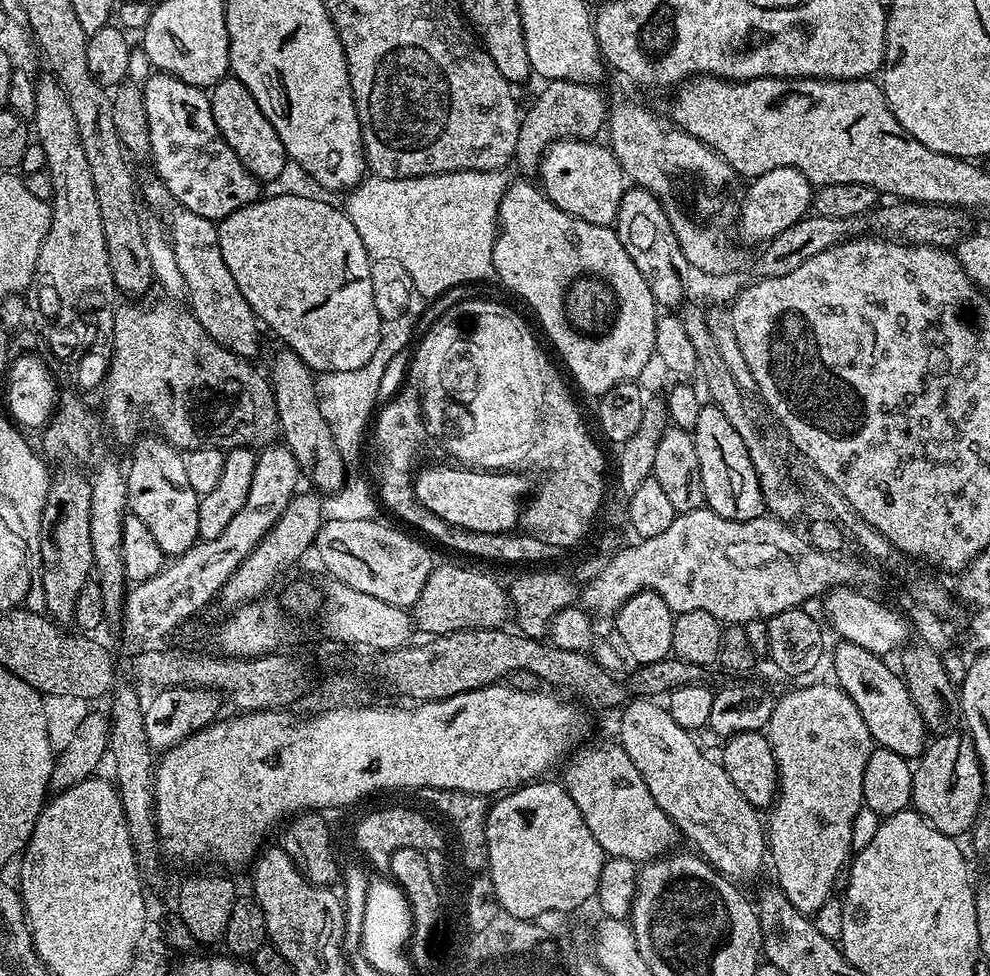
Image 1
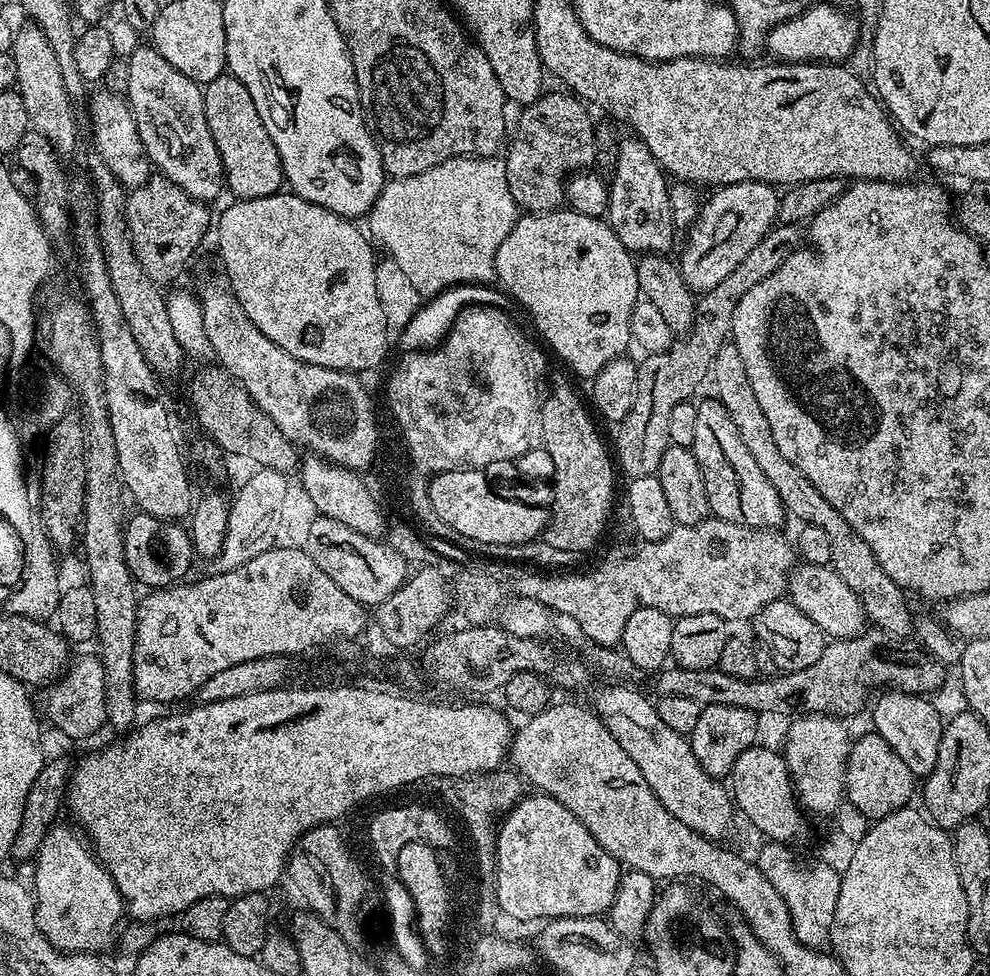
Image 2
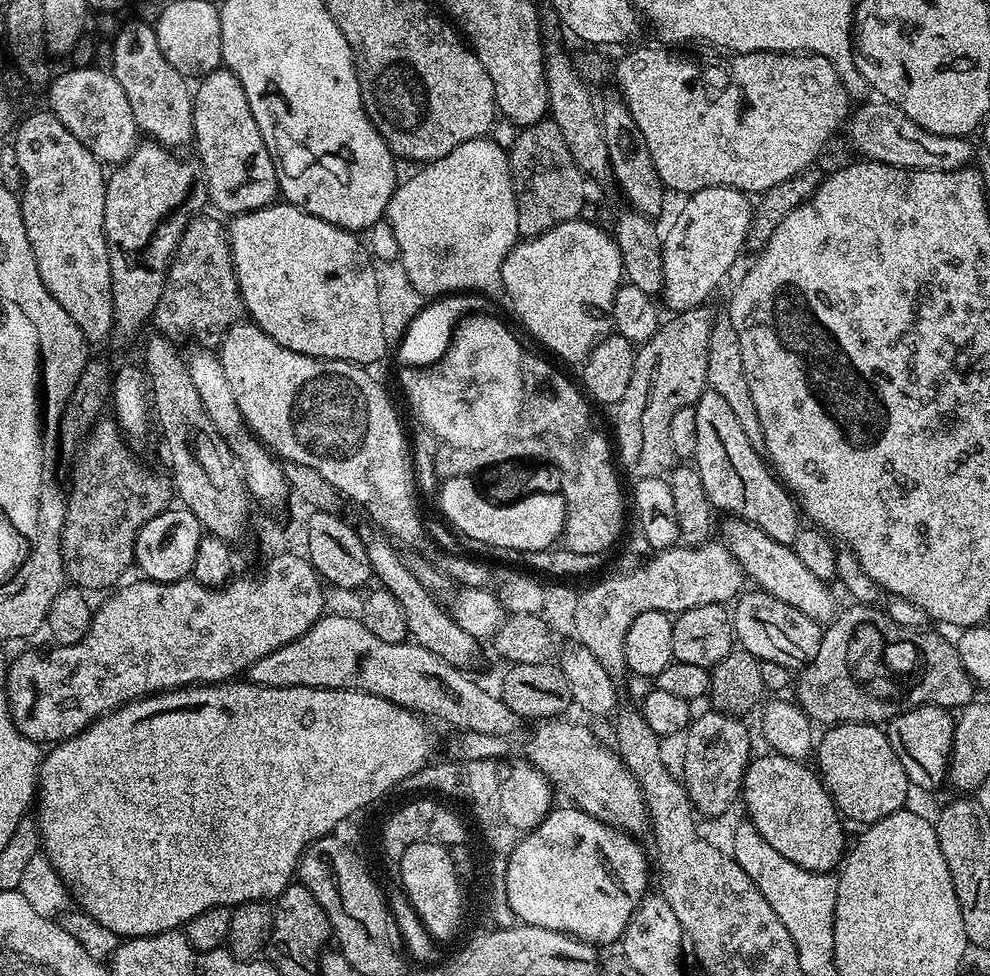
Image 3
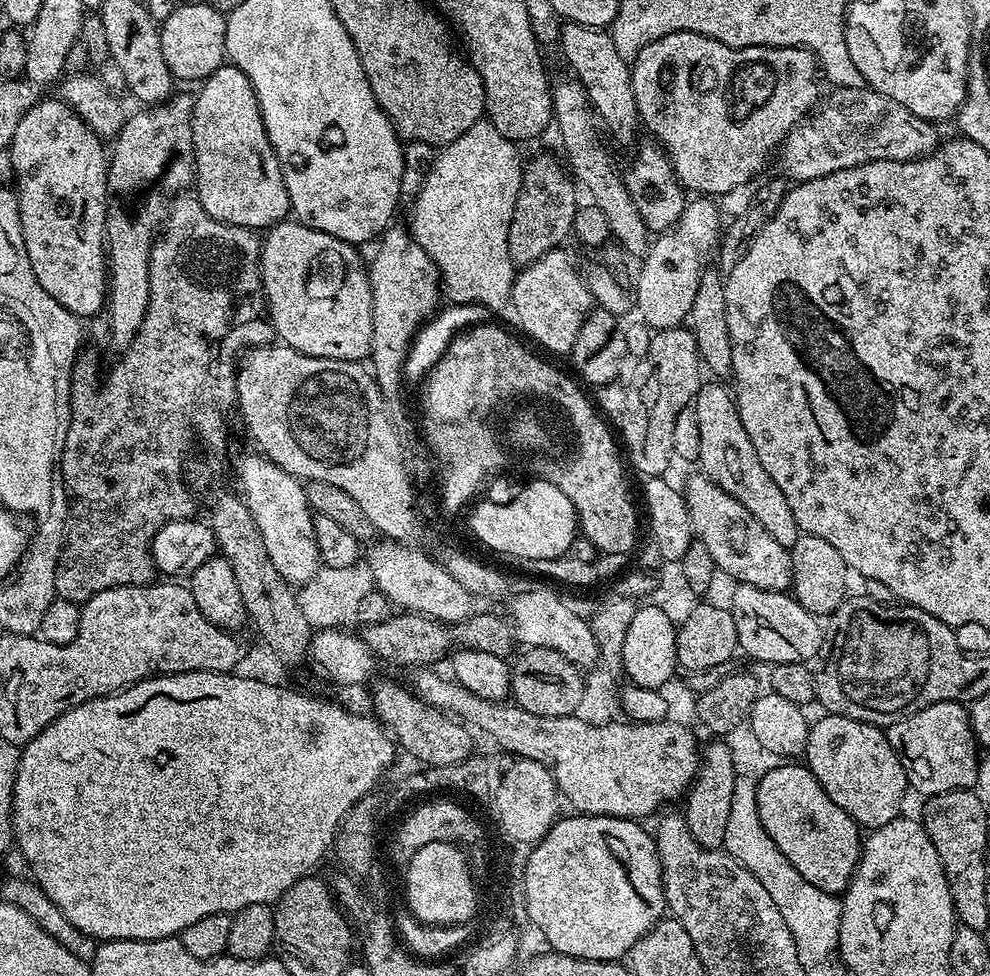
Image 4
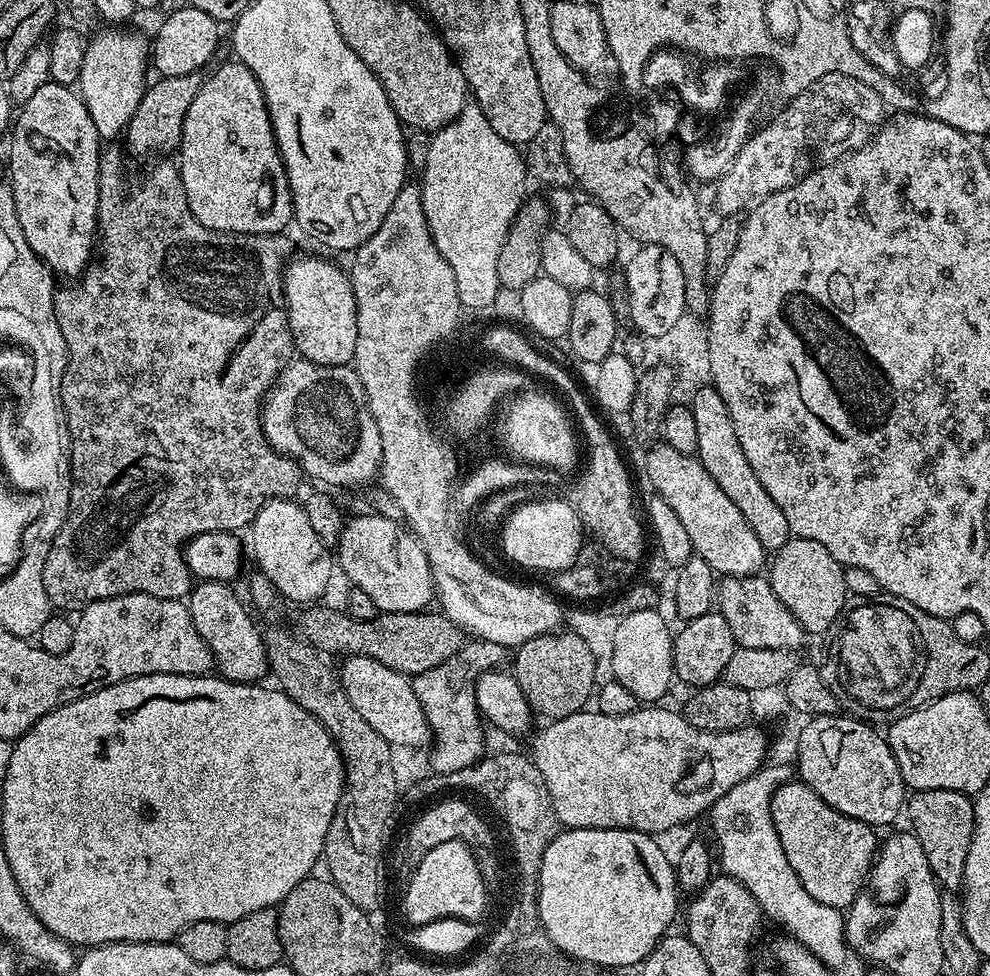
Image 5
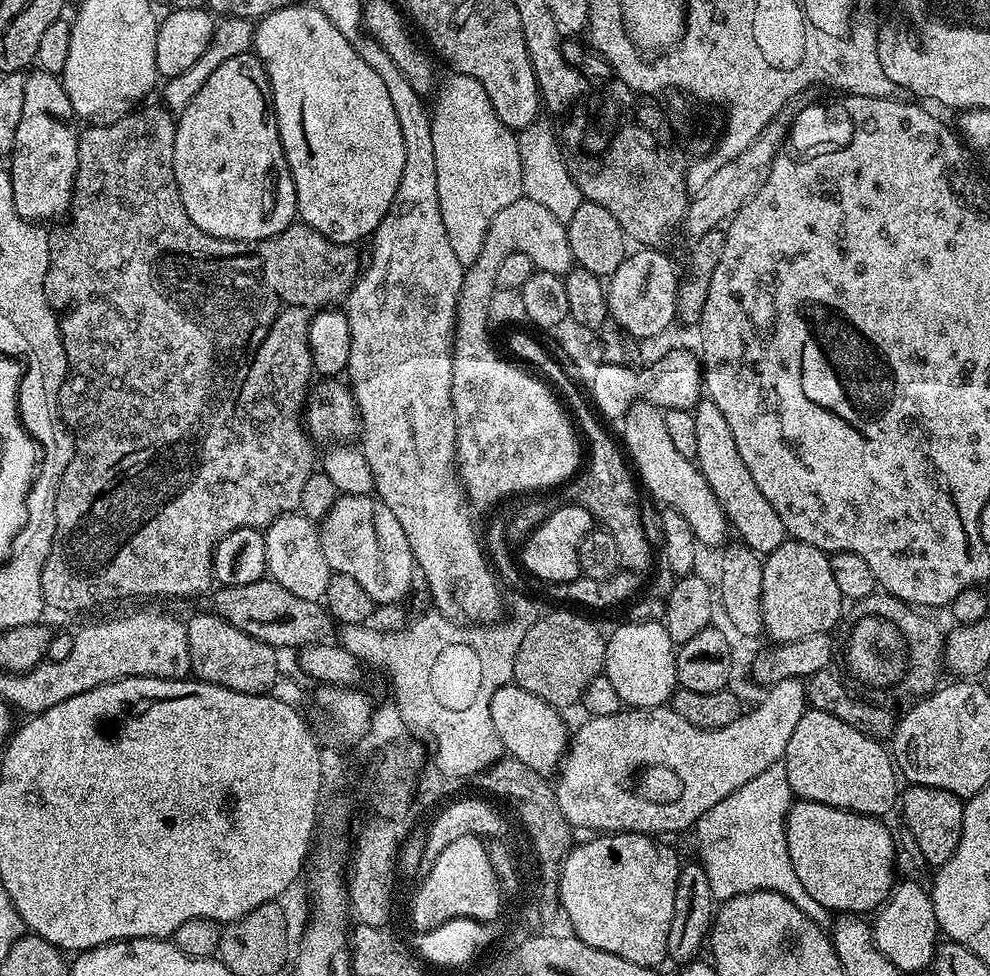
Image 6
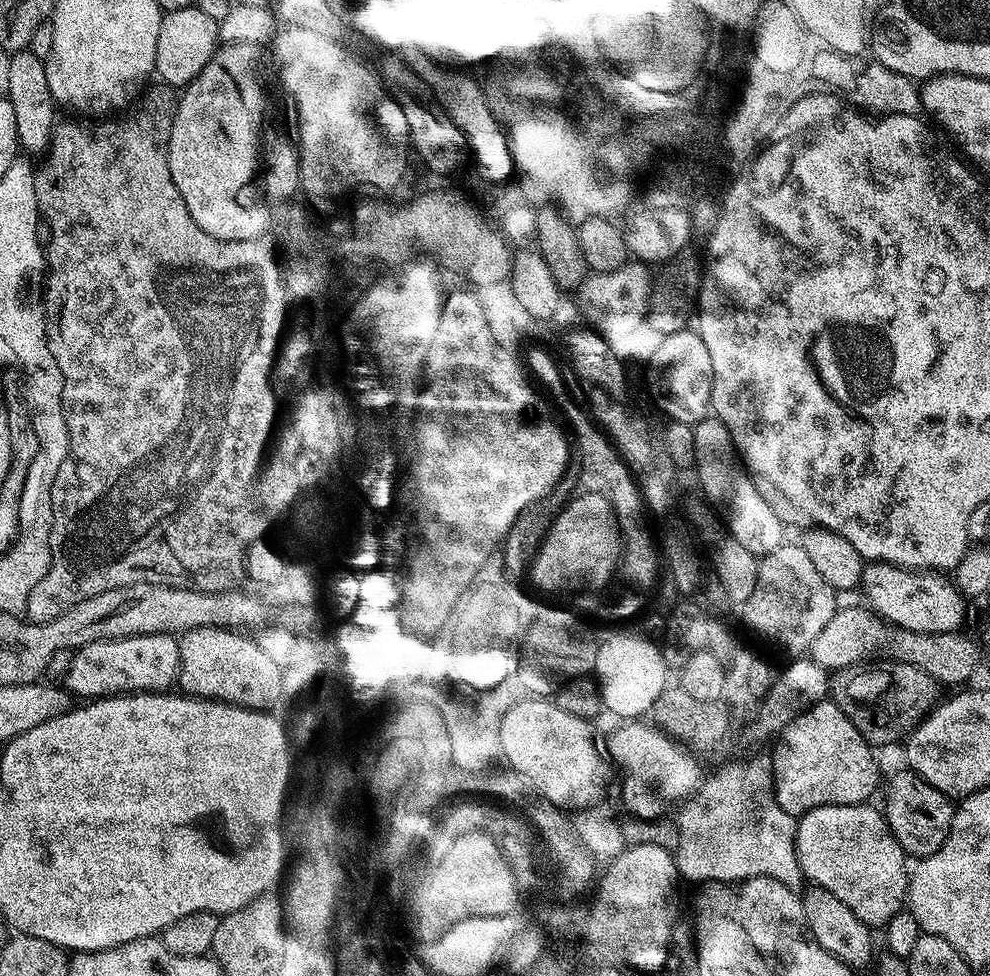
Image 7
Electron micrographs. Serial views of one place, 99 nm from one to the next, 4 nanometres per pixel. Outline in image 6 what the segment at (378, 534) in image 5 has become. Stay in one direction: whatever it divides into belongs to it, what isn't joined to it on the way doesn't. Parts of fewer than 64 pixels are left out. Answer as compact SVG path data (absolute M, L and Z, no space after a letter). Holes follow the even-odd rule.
M339 495L334 506L319 523L318 534L326 562L332 572L347 574L354 582L370 594L373 601L384 606L402 599L410 590L413 578L416 578L415 560L398 518L391 513L379 497L373 495Z

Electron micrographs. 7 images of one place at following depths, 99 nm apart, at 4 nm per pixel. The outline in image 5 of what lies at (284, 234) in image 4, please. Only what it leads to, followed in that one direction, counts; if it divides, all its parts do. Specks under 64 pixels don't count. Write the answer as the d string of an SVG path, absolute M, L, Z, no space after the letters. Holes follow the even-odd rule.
M300 256L289 259L284 269L284 300L288 313L288 329L292 333L295 351L303 359L322 366L351 365L354 346L358 344L358 314L349 273L320 256Z

